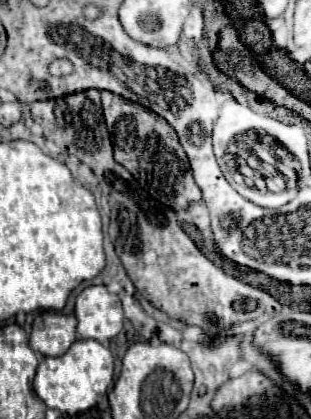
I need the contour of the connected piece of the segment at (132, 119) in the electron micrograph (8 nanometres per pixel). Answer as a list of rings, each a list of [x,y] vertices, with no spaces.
[[[105,90],[101,92],[101,102],[105,122],[113,140],[115,160],[133,174],[133,178],[149,192],[149,196],[157,196],[163,206],[169,206],[175,212],[187,210],[191,202],[203,200],[201,190],[193,180],[187,154],[167,120],[143,108],[141,104],[127,102],[121,96]]]

